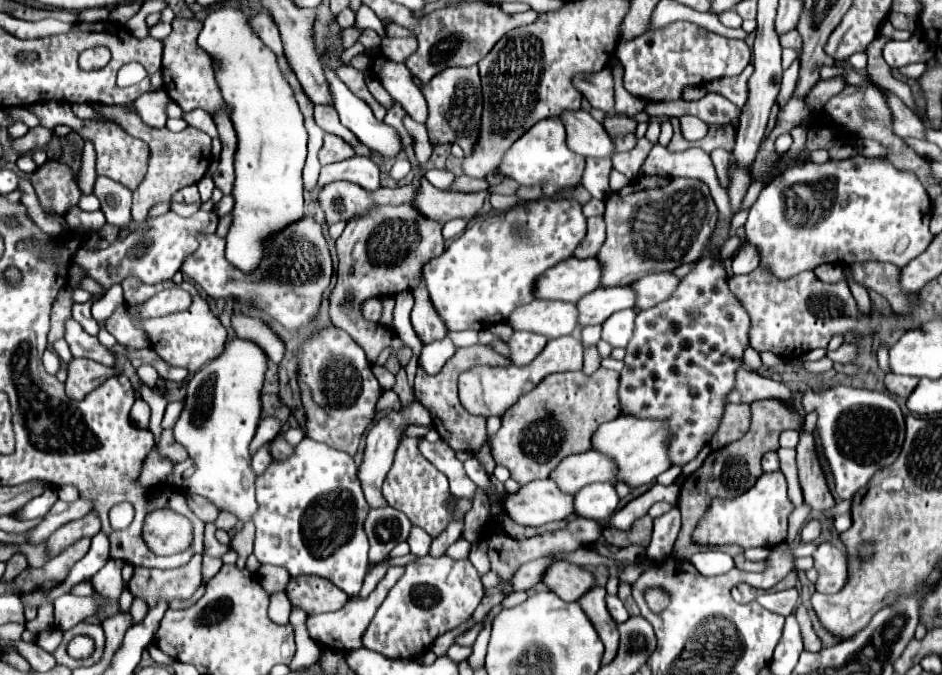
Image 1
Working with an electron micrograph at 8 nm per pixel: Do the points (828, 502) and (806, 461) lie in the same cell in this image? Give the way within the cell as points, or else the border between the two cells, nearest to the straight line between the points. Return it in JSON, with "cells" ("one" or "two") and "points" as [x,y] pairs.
{"cells":"one","points":[[823,506]]}

